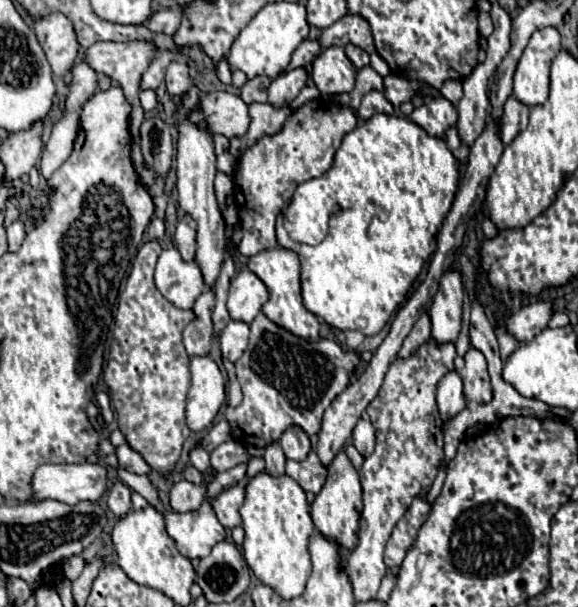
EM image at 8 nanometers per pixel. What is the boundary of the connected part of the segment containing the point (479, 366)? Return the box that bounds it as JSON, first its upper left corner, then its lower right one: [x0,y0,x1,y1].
[459,349,491,405]

